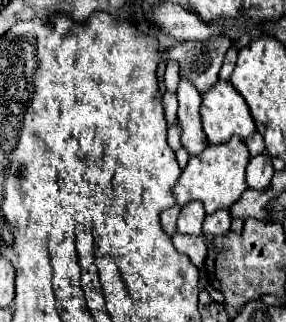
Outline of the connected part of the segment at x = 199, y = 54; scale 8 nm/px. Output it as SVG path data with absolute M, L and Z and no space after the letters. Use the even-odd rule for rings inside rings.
M213 37L211 41L185 41L165 49L161 55L163 59L179 63L179 75L189 79L197 91L203 95L215 87L219 79L219 69L223 57L231 41L225 37Z

